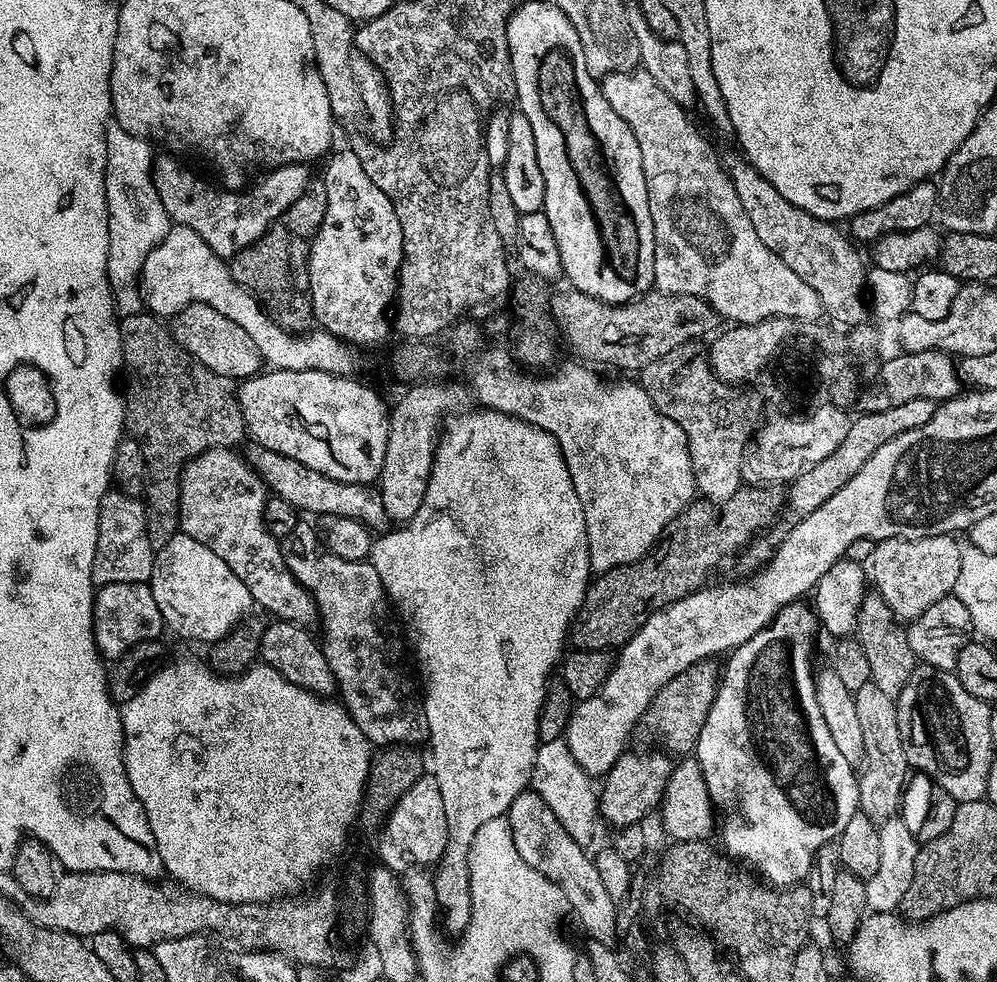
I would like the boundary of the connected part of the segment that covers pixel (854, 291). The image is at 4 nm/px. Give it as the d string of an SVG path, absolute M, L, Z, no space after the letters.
M737 151L723 153L722 163L734 182L738 202L742 202L750 226L754 226L763 244L818 294L824 316L829 321L845 324L843 327L848 330L863 325L870 316L866 303L866 260L860 257L860 250L853 241L841 229L840 233L833 221L814 218L814 214L806 214L806 210L786 202L786 198L782 198L782 194L778 194L778 190L774 190L774 186L770 186L770 182L766 182L766 178L762 178L762 174L758 174Z

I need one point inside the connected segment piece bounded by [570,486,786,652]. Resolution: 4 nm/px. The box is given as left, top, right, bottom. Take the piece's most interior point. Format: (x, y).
(616, 604)

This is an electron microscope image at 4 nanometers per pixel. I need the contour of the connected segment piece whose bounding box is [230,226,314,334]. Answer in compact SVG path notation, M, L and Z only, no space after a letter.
M273 226L265 236L255 240L250 246L242 249L238 255L231 257L232 277L248 289L259 300L265 312L272 317L278 326L288 332L303 334L313 327L312 295L302 294L306 286L310 286L308 273L308 253L294 256L298 264L290 262L289 242L294 238L280 226Z

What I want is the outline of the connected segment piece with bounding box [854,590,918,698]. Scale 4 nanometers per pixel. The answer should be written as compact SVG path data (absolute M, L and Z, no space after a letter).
M872 590L865 595L858 612L858 622L854 638L862 646L866 659L870 662L871 683L883 690L887 696L898 697L902 694L902 686L910 682L915 674L918 661L914 650L910 650L908 633L905 625L890 610L890 606L880 597L880 593Z

